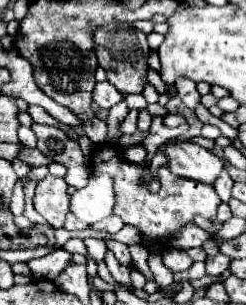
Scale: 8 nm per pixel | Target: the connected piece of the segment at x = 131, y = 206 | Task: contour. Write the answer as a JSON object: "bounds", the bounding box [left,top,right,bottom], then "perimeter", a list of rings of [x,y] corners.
{"bounds":[91,143,221,251],"perimeter":[[[103,143],[95,145],[91,153],[91,171],[93,173],[107,173],[113,179],[115,189],[115,209],[113,213],[123,219],[125,225],[133,225],[139,229],[139,233],[155,247],[155,251],[165,251],[171,247],[171,241],[175,241],[175,233],[183,229],[183,225],[193,223],[195,217],[205,217],[209,221],[215,221],[217,205],[221,203],[219,195],[211,185],[203,185],[197,181],[187,181],[183,177],[175,177],[165,165],[159,167],[159,183],[161,191],[159,195],[153,195],[149,191],[151,183],[151,167],[143,163],[131,163],[125,161],[117,145]]]}

